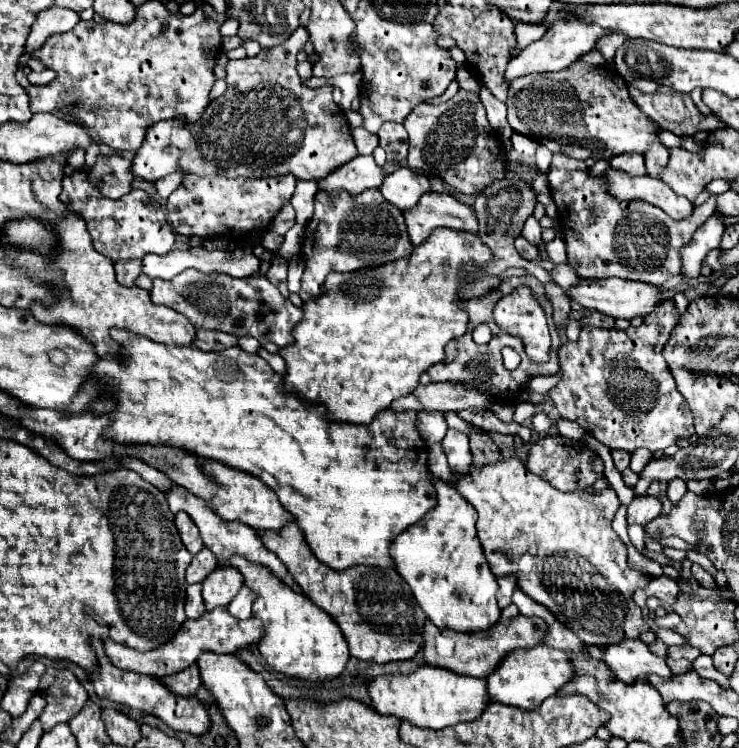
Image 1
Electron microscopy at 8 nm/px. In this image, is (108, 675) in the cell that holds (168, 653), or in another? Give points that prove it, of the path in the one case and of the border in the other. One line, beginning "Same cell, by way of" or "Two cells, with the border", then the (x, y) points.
Two cells, with the border (107, 656), (111, 660), (112, 665), (117, 666), (121, 670), (161, 679)

